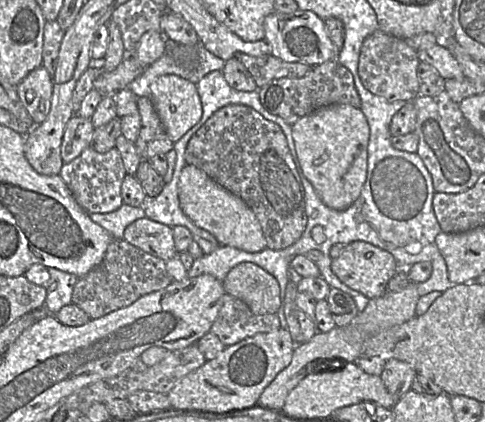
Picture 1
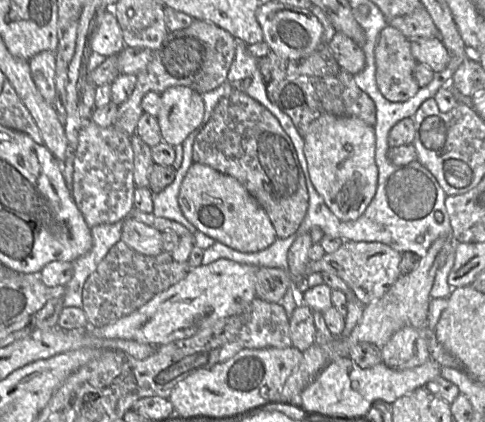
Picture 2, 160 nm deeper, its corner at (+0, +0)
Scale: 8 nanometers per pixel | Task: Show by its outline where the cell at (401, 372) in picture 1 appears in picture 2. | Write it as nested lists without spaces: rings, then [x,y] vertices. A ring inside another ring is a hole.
[[[406,326],[394,333],[381,348],[382,362],[394,370],[420,366],[430,359],[427,328]]]

